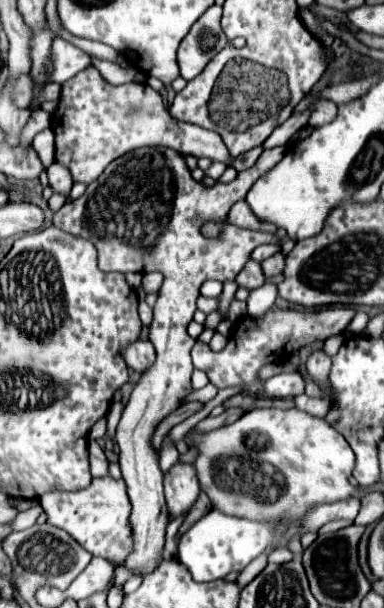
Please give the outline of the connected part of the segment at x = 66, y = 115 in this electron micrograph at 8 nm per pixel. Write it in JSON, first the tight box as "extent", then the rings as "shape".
{"extent":[50,65,262,183],"shape":[[[92,65],[62,83],[60,103],[52,113],[50,127],[56,135],[56,161],[66,165],[72,173],[72,179],[80,183],[96,181],[104,173],[106,165],[110,165],[110,161],[140,147],[162,145],[182,155],[222,161],[226,165],[232,165],[236,171],[250,169],[262,153],[262,147],[258,147],[250,153],[244,153],[244,157],[238,157],[238,161],[230,161],[228,149],[224,147],[224,141],[222,137],[218,137],[218,133],[206,131],[192,123],[176,121],[164,107],[160,93],[150,85],[110,85]]]}

